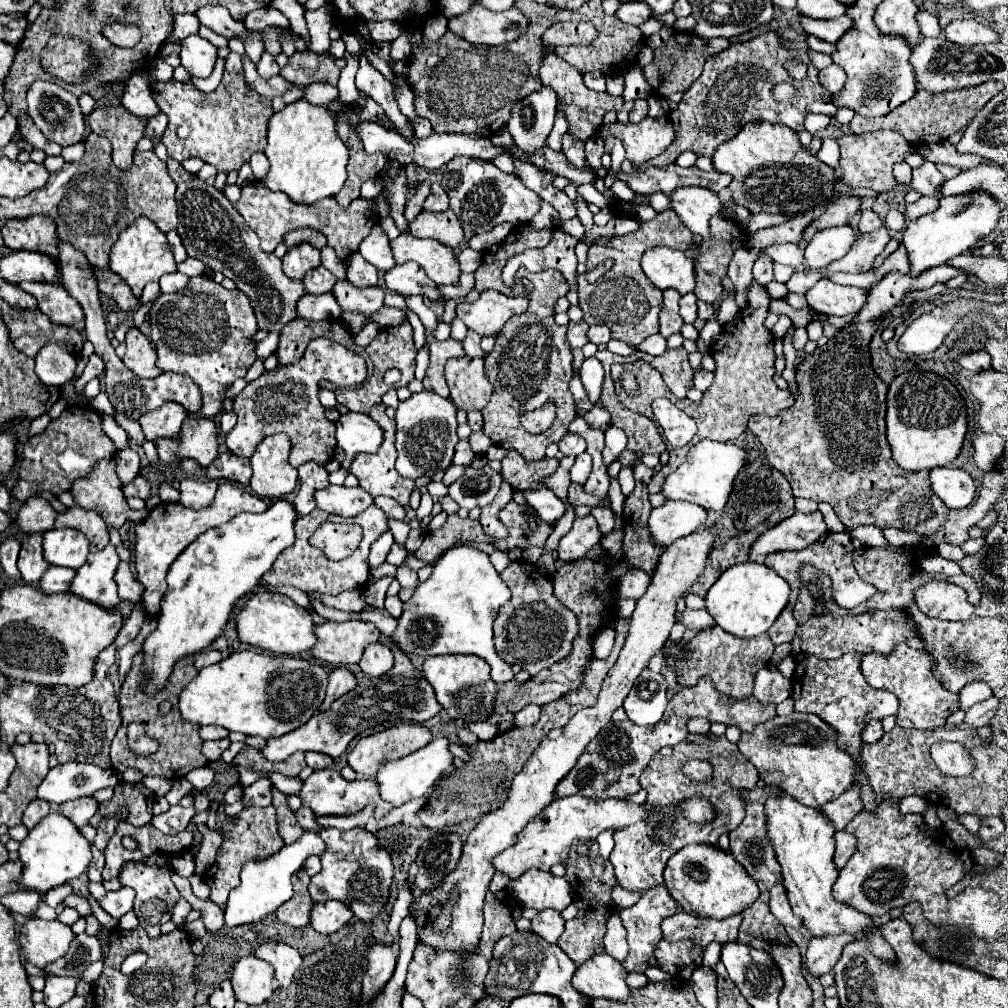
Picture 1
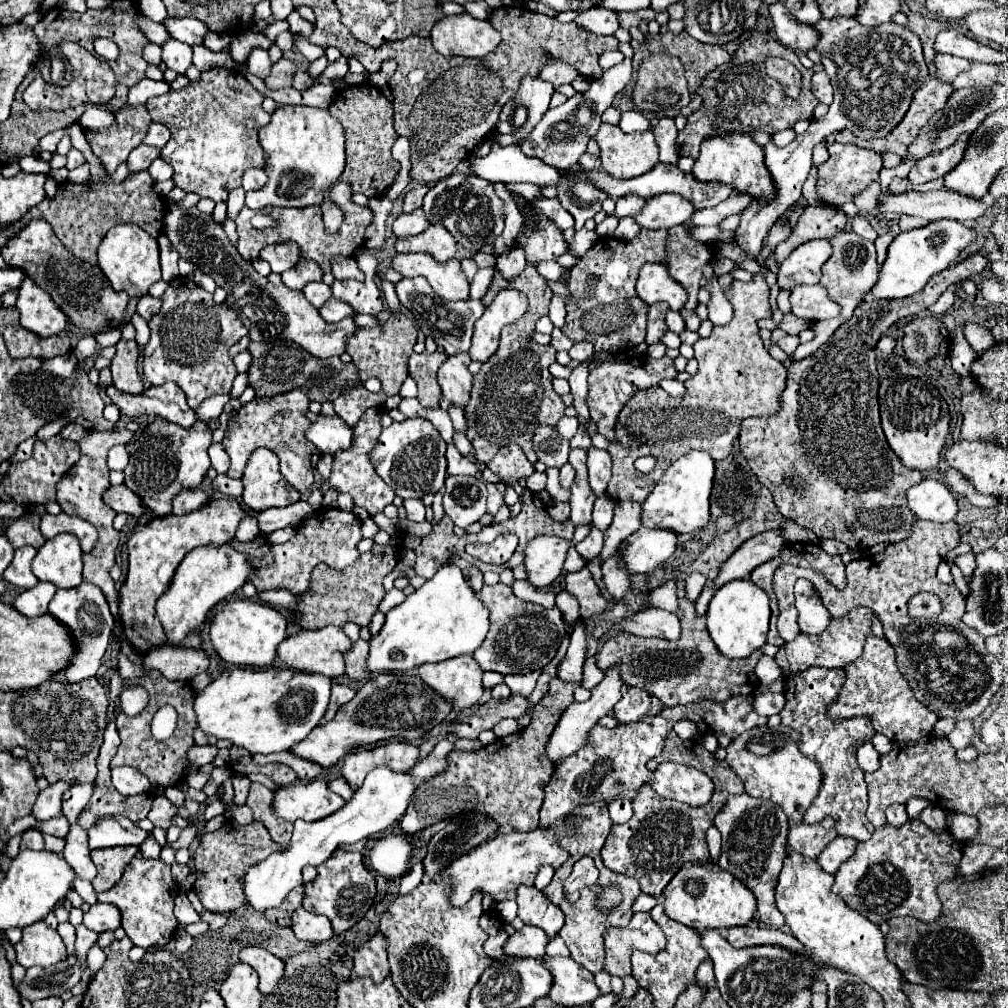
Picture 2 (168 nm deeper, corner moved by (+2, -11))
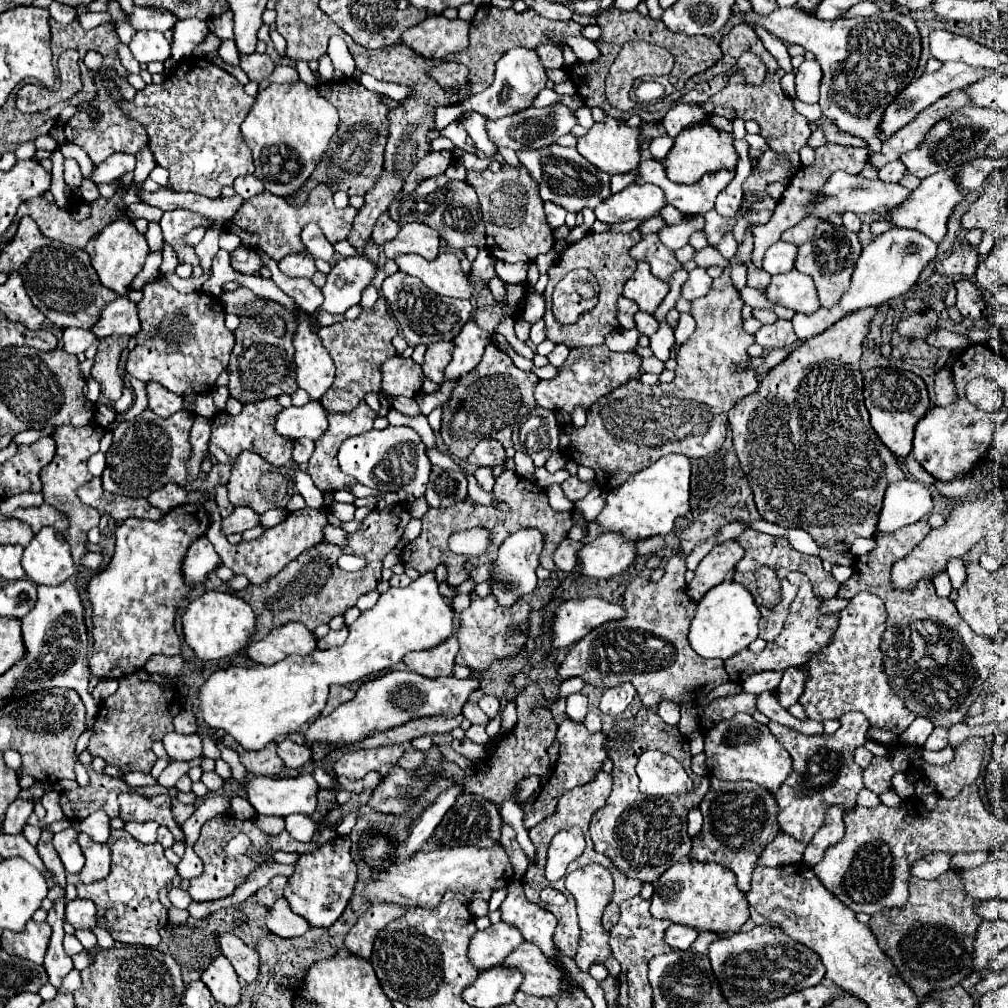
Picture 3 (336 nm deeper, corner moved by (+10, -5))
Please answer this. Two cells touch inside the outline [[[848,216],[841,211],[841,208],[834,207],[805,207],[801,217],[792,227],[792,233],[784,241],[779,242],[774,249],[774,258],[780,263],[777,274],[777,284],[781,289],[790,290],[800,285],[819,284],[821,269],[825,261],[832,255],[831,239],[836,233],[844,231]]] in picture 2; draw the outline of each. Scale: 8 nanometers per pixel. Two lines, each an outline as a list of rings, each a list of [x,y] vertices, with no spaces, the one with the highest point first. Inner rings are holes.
[[[805,207],[801,217],[792,227],[792,233],[784,241],[779,242],[774,249],[774,258],[777,263],[782,263],[789,257],[793,248],[812,239],[831,239],[836,233],[844,231],[848,216],[841,208],[834,207]]]
[[[812,239],[793,248],[781,263],[777,284],[790,290],[800,285],[819,284],[821,269],[832,255],[832,243],[827,239]]]

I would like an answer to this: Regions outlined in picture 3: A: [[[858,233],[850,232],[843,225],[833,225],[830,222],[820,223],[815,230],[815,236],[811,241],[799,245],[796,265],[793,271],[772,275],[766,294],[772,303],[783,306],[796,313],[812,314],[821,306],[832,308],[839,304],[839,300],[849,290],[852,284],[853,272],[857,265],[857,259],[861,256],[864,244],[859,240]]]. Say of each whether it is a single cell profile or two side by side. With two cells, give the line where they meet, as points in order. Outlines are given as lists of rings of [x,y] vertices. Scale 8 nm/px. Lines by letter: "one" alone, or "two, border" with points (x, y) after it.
A: two, border (795, 269), (804, 272), (812, 280), (821, 305)

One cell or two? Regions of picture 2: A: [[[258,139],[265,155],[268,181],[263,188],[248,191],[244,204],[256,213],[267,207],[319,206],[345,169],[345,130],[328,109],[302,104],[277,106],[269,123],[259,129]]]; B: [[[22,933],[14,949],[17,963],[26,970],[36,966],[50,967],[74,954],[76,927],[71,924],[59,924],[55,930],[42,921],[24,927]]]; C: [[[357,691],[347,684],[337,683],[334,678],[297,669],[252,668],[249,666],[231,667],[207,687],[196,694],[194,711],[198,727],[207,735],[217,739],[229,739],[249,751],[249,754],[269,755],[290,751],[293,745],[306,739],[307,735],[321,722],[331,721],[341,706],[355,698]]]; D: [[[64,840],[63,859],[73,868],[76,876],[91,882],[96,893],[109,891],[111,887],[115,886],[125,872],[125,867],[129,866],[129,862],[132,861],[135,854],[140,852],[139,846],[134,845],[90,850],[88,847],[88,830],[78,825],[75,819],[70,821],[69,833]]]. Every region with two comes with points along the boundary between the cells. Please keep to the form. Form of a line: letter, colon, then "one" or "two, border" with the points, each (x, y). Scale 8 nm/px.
A: one
B: two, border (57, 930), (64, 944), (66, 957)
C: two, border (334, 680), (331, 683), (329, 700), (323, 720)
D: two, border (90, 850), (90, 859), (96, 869), (96, 875), (92, 881)

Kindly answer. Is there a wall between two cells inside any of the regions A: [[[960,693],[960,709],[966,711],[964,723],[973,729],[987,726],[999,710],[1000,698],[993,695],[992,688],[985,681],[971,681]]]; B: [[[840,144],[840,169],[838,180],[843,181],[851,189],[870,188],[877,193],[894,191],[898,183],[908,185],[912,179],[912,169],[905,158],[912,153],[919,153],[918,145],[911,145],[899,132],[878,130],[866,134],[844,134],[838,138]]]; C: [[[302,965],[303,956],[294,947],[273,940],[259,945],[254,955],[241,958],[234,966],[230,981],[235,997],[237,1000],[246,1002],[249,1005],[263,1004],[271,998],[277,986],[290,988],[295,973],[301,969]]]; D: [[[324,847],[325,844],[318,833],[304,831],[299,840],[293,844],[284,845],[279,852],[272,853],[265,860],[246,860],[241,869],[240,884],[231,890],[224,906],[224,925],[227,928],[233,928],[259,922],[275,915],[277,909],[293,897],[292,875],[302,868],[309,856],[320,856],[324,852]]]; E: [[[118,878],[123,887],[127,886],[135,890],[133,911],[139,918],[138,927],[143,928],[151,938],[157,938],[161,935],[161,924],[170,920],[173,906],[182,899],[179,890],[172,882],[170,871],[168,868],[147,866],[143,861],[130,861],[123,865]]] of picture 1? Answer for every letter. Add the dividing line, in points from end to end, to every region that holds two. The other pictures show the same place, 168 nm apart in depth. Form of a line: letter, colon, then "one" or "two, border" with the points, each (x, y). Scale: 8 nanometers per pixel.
A: two, border (992, 695), (978, 701), (965, 710)
B: two, border (904, 161), (899, 161), (893, 167), (894, 178), (898, 182)
C: two, border (253, 955), (264, 959), (271, 966), (274, 972), (273, 981), (277, 985)
D: one
E: one

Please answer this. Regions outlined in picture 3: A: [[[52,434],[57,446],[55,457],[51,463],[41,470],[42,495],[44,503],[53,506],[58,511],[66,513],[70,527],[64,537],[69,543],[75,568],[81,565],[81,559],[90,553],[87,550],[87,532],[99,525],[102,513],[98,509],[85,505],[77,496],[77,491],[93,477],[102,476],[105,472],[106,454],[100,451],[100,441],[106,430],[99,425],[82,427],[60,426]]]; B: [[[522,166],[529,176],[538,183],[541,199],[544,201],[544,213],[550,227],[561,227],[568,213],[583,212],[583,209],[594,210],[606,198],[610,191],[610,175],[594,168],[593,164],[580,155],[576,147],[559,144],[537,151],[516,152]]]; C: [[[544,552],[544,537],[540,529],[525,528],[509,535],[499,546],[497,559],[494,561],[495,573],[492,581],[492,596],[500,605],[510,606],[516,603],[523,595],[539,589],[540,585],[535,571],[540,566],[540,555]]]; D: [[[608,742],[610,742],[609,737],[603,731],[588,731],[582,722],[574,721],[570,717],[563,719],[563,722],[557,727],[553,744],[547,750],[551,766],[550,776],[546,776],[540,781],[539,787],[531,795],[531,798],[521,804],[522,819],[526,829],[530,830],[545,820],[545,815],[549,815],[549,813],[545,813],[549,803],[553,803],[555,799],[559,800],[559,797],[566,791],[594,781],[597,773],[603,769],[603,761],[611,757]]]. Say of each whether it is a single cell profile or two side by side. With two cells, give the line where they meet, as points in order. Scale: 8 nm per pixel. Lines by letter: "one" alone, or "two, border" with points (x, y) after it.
A: two, border (99, 451), (95, 452), (86, 463), (87, 469), (94, 476)
B: two, border (544, 202), (547, 200), (555, 202), (568, 212)
C: one
D: one

